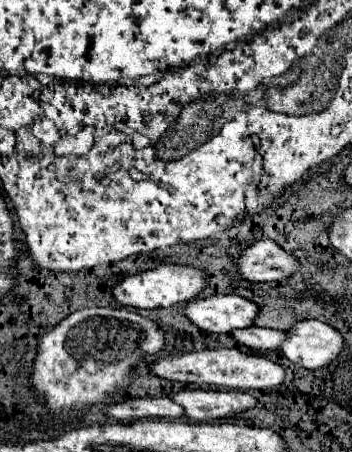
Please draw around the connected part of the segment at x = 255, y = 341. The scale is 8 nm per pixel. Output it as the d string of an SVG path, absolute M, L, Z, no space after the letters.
M249 327L249 329L239 329L231 333L237 343L251 347L251 349L279 349L279 345L287 339L287 333L277 331L277 329L261 329L261 327Z

